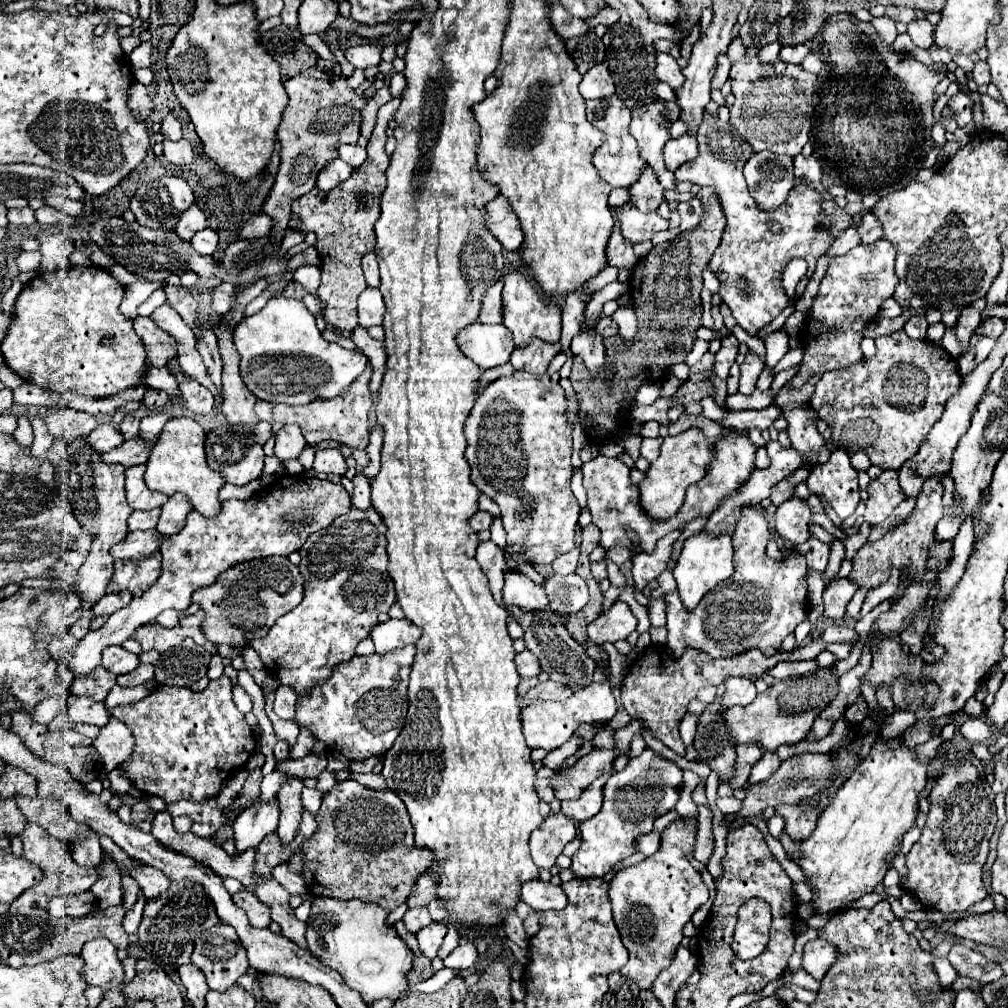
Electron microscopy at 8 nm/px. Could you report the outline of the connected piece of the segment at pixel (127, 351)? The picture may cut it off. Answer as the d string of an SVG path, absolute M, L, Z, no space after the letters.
M67 268L57 272L39 272L15 304L15 318L9 326L1 352L7 366L17 372L23 380L33 382L53 392L71 390L75 394L105 398L123 392L145 376L145 346L133 330L133 322L119 312L119 304L125 288L103 268Z

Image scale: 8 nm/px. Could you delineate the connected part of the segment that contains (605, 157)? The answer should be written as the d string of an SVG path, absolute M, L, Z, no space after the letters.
M613 94L605 100L589 100L587 116L589 116L589 122L593 122L605 134L603 146L593 156L593 164L599 176L603 176L603 180L609 182L613 188L629 188L629 184L633 184L633 180L637 180L637 176L645 168L645 162L639 156L637 142L629 134L629 122L631 122L629 108L625 108L625 102L621 102L621 98Z

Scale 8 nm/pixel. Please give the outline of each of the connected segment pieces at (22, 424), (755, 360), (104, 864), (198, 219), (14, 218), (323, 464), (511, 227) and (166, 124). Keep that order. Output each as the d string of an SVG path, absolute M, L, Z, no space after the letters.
M17 416L17 422L19 422L19 428L17 432L13 434L21 446L31 446L33 442L33 428L29 424L29 418L27 416Z
M755 353L745 355L745 360L740 365L739 392L741 394L751 394L755 390L759 374L763 372L763 368L765 368L765 362Z
M103 856L99 868L99 880L91 886L91 892L99 898L97 910L105 910L121 904L121 874L115 860L109 860L109 856Z
M193 204L187 212L181 214L181 220L177 222L177 236L181 240L191 240L191 236L199 230L205 230L207 228L207 220L205 220L205 214L199 210L197 204Z
M27 206L27 208L11 208L7 212L7 218L11 224L17 224L17 226L31 226L35 224L35 212Z
M319 450L319 452L315 454L313 470L315 470L315 472L325 472L325 474L339 474L339 476L343 476L343 474L347 472L345 456L341 454L341 450Z
M497 196L487 204L487 228L501 242L503 250L517 250L523 244L523 232L517 216L503 196Z
M167 114L165 120L161 122L161 134L173 142L181 140L181 124L173 114Z

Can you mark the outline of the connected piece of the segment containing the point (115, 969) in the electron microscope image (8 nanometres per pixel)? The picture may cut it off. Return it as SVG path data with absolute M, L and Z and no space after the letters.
M95 938L83 946L81 958L85 966L81 970L83 980L91 986L101 986L105 992L123 984L123 966L117 958L117 948L107 938Z

